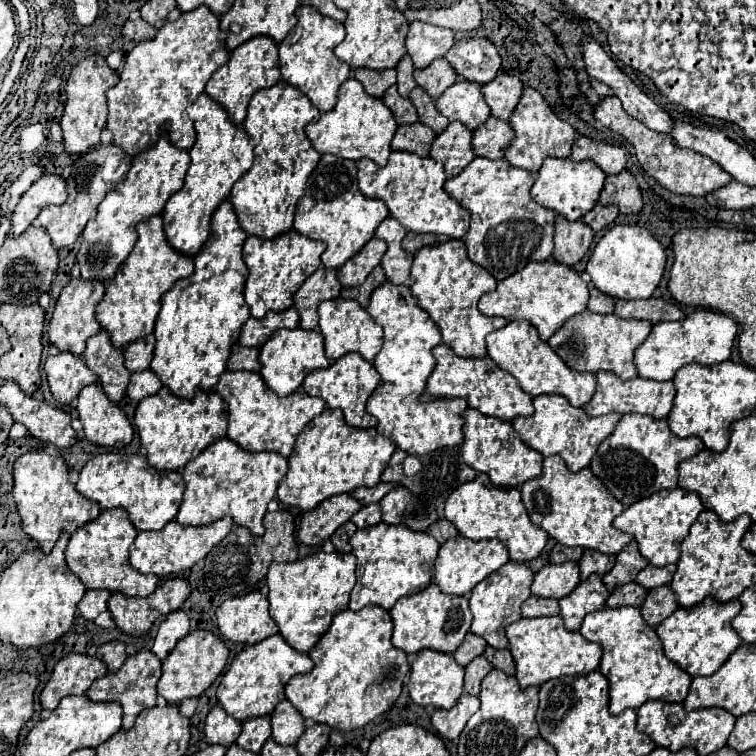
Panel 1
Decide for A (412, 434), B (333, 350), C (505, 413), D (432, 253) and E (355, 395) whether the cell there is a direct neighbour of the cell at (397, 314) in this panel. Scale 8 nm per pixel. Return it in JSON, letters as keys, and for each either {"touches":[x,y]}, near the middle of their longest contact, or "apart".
{"A":{"touches":[387,382]},"B":{"touches":[381,328]},"C":{"touches":[434,357]},"D":{"touches":[425,312]},"E":{"touches":[377,371]}}

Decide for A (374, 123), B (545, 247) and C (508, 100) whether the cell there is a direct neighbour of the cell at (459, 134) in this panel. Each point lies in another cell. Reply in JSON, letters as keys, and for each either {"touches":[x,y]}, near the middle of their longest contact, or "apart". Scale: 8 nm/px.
{"A":"apart","B":{"touches":[463,169]},"C":"apart"}

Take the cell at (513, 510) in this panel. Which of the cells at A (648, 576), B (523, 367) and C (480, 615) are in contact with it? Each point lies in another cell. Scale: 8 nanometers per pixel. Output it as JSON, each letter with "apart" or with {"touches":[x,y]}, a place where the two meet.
{"A":"apart","B":"apart","C":{"touches":[517,561]}}

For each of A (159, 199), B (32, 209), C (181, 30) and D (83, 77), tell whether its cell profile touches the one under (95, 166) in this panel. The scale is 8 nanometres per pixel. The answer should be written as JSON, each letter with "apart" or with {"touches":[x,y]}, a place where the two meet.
{"A":{"touches":[105,196]},"B":{"touches":[54,204]},"C":{"touches":[122,150]},"D":{"touches":[86,152]}}

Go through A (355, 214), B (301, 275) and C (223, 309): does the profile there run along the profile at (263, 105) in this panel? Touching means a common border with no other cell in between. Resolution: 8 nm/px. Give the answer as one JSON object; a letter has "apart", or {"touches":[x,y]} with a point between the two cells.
{"A":{"touches":[304,192]},"B":{"touches":[270,239]},"C":{"touches":[237,218]}}

